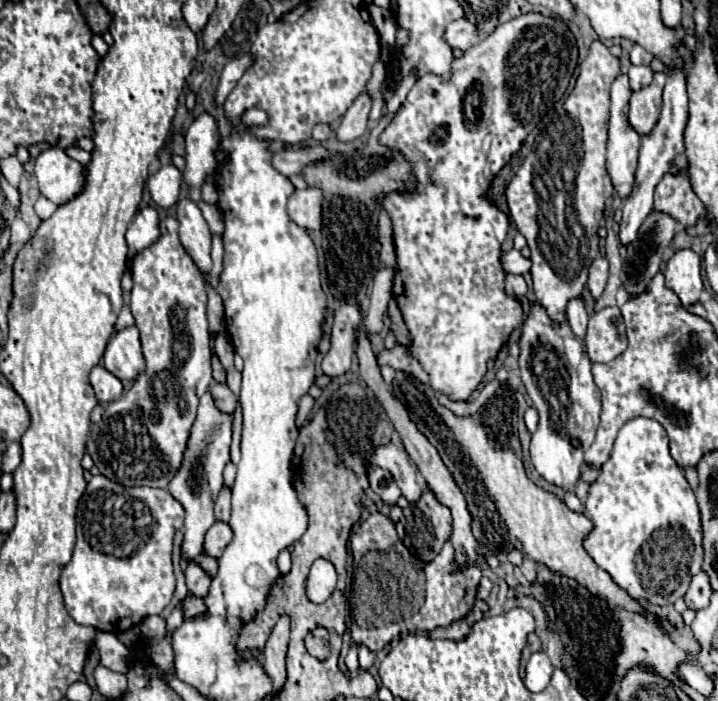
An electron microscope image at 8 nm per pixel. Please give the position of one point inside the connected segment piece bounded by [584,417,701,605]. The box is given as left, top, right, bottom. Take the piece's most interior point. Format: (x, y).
(640, 488)

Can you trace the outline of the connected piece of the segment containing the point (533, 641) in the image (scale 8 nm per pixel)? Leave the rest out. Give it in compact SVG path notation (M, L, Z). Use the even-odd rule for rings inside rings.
M530 635L530 637L528 637L528 645L526 645L524 651L522 651L522 663L520 663L520 673L522 673L522 675L524 675L524 667L526 667L526 663L528 663L528 659L530 659L530 655L532 655L534 651L540 651L540 639L538 639L536 635Z

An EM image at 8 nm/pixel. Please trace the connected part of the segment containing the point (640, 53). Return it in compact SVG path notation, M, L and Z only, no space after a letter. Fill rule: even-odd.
M634 45L634 49L630 51L630 61L632 61L634 65L650 65L652 59L654 59L654 57L652 57L646 49L642 49L640 45Z

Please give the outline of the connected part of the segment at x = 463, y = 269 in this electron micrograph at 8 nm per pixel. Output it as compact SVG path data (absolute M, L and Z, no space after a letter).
M526 13L498 25L492 35L466 49L462 57L454 57L448 81L434 73L422 75L378 139L384 147L400 151L408 159L416 179L416 189L394 191L382 199L392 221L396 251L392 293L412 339L408 351L430 375L430 387L452 401L470 397L486 375L488 363L496 359L510 333L524 321L520 301L504 289L506 271L500 263L508 215L492 203L488 191L498 171L522 147L528 133L536 129L544 109L552 109L562 99L576 61L576 39L566 23Z

